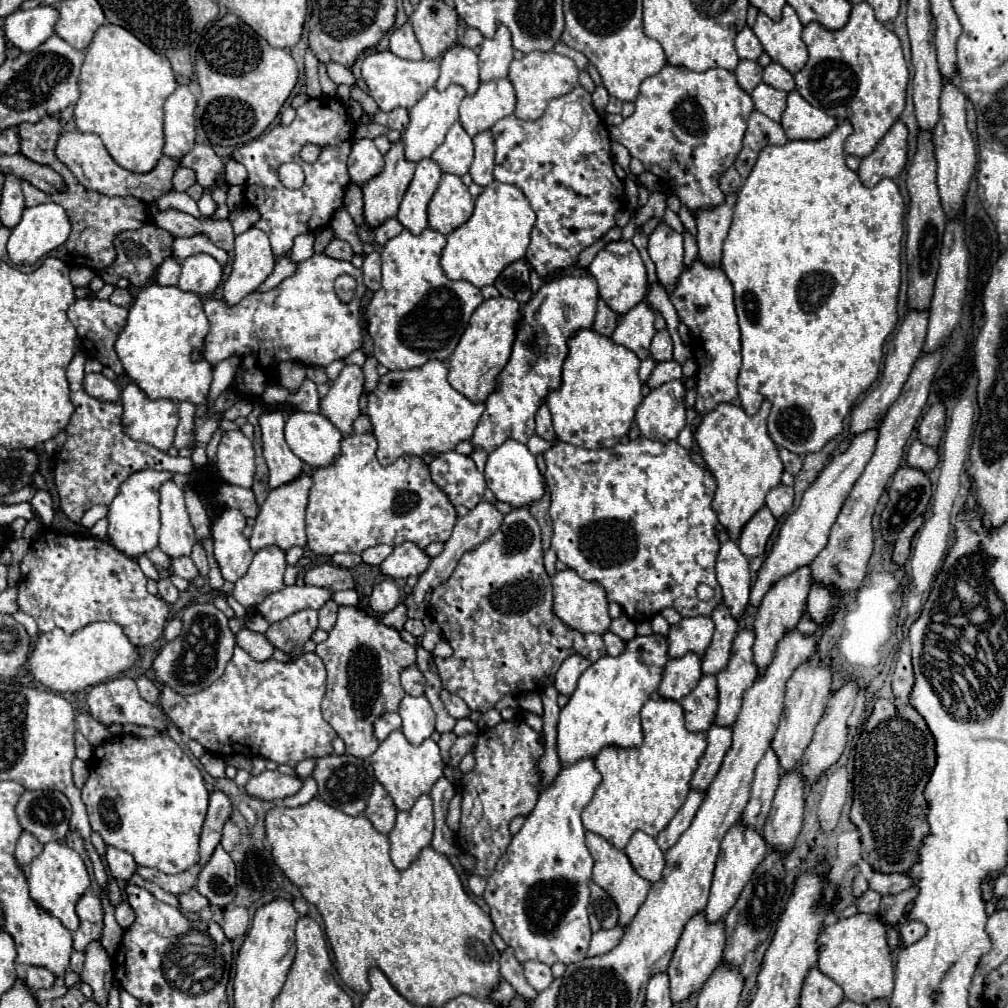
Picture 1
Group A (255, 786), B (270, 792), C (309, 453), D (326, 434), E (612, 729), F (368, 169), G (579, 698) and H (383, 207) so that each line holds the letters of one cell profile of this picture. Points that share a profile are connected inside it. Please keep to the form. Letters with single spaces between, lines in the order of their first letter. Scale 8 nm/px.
A B
C D
E G
F
H

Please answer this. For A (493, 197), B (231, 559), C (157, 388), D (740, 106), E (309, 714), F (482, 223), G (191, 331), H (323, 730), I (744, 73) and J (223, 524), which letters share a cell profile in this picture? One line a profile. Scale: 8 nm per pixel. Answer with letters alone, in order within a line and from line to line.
A F
B J
C G
D
E H
I

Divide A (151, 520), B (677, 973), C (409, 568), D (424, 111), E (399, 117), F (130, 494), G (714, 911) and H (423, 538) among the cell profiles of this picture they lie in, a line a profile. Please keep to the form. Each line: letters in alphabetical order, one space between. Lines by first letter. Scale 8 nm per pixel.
A F
B
C
D
E
G
H

